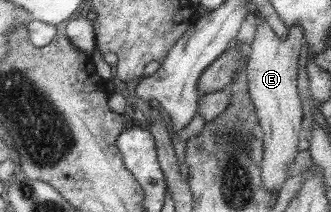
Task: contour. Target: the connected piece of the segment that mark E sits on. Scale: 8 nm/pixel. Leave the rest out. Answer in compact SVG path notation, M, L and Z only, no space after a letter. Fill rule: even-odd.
M260 17L256 24L256 30L253 35L253 40L246 46L248 52L246 53L246 60L244 62L244 77L248 89L248 97L252 101L252 106L255 109L254 114L258 117L258 128L262 135L262 160L261 165L261 180L265 185L266 191L280 190L280 182L286 176L288 179L288 170L284 172L284 166L288 162L292 162L294 154L296 154L296 146L298 146L298 132L300 132L300 98L296 92L296 68L298 68L298 50L302 46L302 27L300 25L292 25L287 29L288 37L280 40L272 30L270 24L266 22L264 17Z

